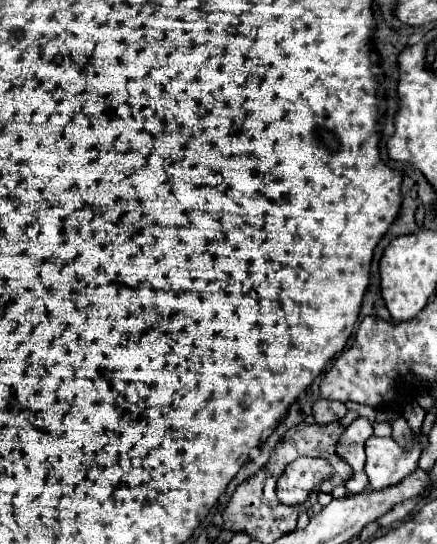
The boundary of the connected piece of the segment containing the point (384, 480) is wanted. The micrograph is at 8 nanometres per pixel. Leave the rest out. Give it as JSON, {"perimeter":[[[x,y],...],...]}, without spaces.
{"perimeter":[[[371,435],[365,443],[365,453],[365,473],[369,475],[369,487],[373,491],[383,491],[401,483],[417,469],[421,447],[417,443],[413,449],[403,449],[391,437]]]}

